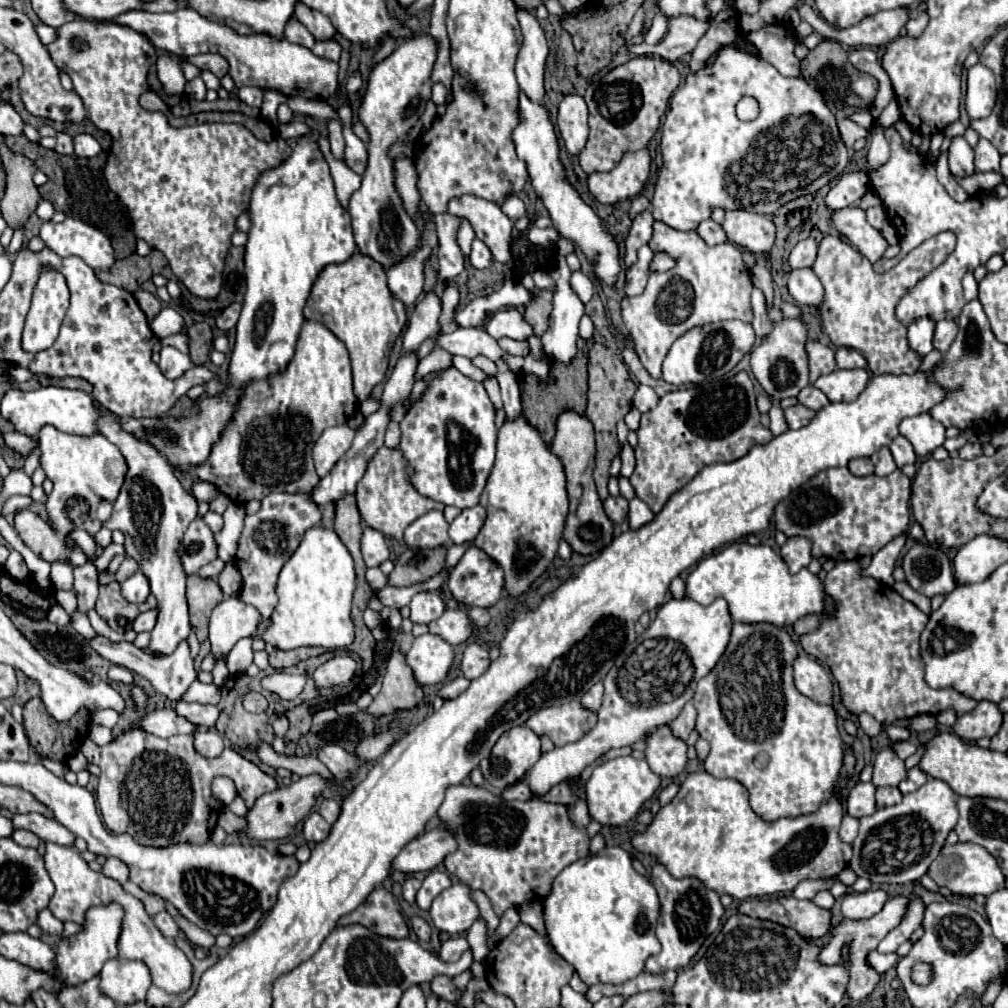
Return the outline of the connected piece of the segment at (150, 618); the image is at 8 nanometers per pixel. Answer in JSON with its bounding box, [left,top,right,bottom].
[134,610,156,632]

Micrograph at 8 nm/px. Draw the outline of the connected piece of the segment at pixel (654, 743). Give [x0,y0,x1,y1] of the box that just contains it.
[644,724,686,778]

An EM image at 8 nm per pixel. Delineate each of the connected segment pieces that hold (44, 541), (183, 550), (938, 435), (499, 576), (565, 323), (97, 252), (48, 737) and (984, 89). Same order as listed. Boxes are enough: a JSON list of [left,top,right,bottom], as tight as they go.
[[14,510,70,562],[178,518,216,576],[898,412,946,458],[448,546,504,606],[540,256,584,364],[40,218,114,270],[24,696,90,762],[966,64,996,120]]

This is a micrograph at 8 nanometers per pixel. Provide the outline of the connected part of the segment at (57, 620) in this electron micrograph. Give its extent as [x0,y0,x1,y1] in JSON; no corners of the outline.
[48,604,70,626]

